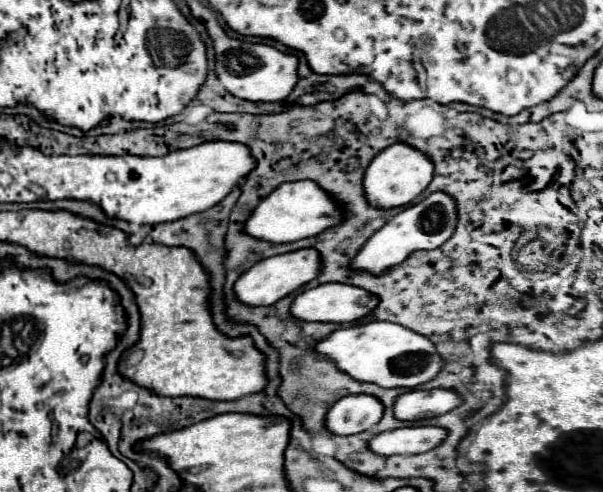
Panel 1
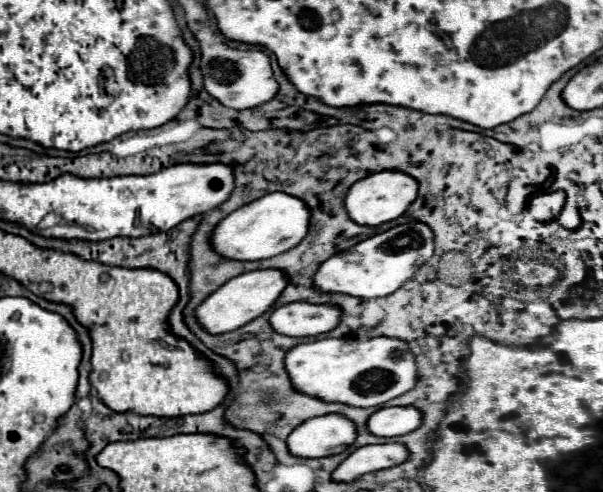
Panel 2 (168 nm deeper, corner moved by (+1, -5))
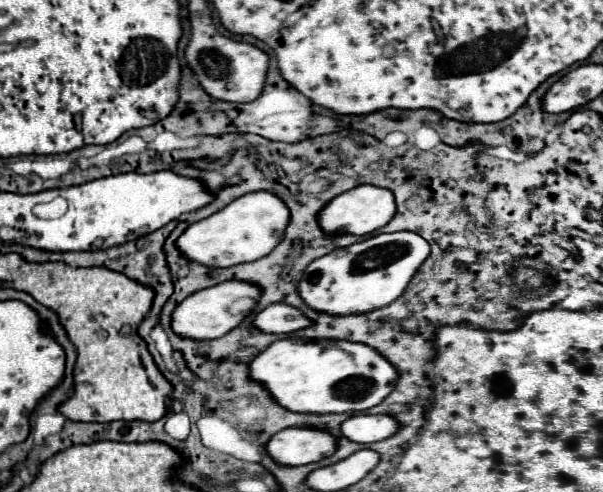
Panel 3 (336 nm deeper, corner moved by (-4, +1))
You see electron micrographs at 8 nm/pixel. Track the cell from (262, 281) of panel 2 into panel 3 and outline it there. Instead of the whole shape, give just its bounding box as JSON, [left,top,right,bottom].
[171,279,261,341]

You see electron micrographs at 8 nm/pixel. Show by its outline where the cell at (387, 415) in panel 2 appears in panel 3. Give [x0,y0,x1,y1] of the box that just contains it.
[341,415,399,443]

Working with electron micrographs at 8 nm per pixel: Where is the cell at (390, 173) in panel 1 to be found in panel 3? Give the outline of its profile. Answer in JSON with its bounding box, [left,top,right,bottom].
[319,185,395,237]

